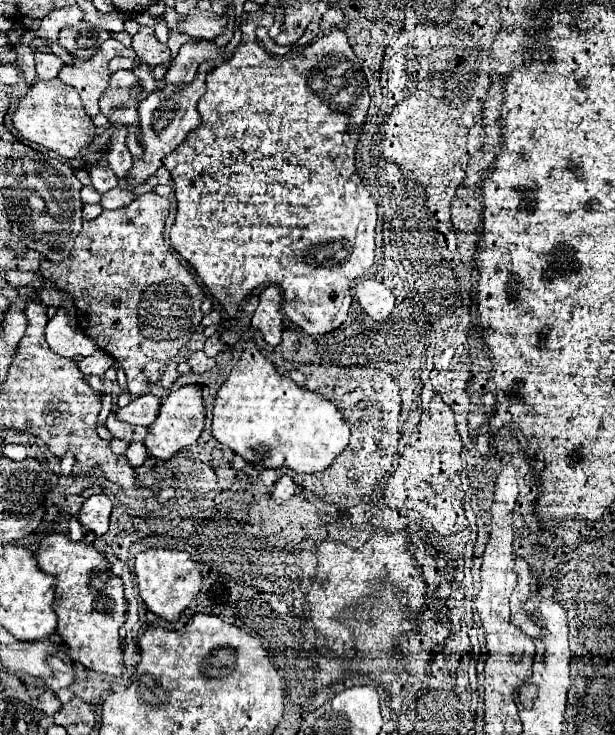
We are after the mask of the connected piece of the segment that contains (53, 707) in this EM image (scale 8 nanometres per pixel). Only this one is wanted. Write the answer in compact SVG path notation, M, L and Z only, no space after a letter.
M45 690L45 692L39 696L39 708L41 708L45 714L53 716L53 714L61 708L61 702L59 702L59 698L55 696L55 692Z

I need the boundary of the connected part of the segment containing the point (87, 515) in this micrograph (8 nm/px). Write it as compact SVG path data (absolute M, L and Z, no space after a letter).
M95 494L83 502L77 518L85 530L95 532L97 536L103 536L109 528L111 508L113 508L113 504L105 494Z

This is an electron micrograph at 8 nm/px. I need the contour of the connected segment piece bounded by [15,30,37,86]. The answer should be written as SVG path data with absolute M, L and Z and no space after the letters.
M25 30L25 34L21 36L21 40L19 40L17 48L15 48L17 50L17 64L23 71L27 86L31 86L37 79L34 54L29 47L29 42L33 38L35 38L35 32L33 30Z

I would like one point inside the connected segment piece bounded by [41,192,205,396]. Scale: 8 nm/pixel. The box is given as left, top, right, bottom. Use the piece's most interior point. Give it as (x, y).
(133, 296)

